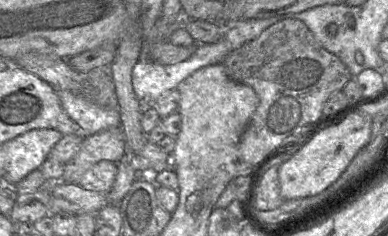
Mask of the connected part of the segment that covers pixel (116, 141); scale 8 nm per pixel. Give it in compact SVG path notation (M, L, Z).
M121 129L85 135L79 151L64 166L62 182L78 183L81 176L99 161L119 162L125 153Z

